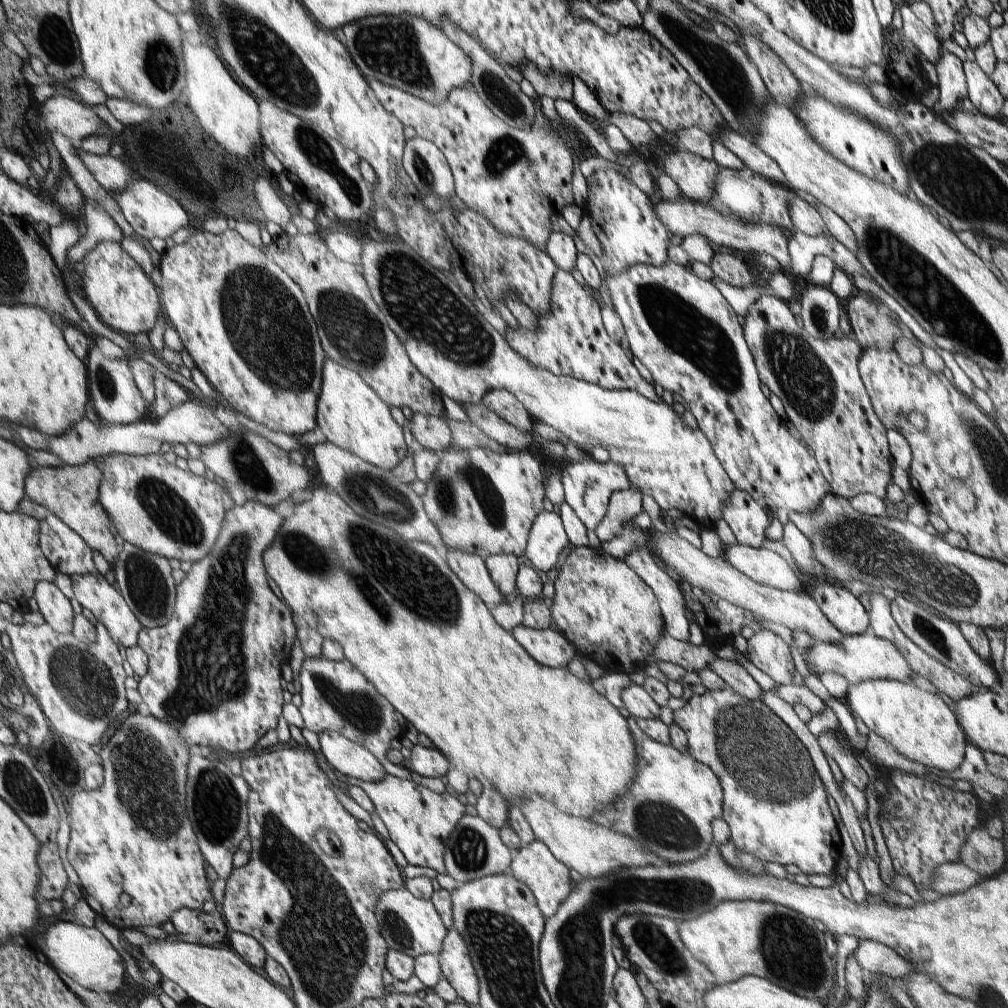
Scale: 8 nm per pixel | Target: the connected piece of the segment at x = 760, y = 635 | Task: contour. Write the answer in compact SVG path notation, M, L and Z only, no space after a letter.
M755 630L755 634L747 640L747 652L743 652L743 656L779 686L791 684L795 668L787 646L789 644L773 632Z

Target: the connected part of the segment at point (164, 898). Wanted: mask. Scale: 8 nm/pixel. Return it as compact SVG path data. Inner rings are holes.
M131 714L127 720L123 720L123 724L113 732L113 736L109 738L109 742L101 748L101 764L103 764L103 782L101 782L101 786L97 788L97 790L83 790L83 792L75 792L75 794L71 794L71 798L67 800L67 804L69 804L69 812L67 812L67 820L69 820L69 844L67 844L67 860L69 860L69 864L71 864L71 868L75 870L75 874L79 876L79 890L81 890L81 898L83 900L87 900L87 904L95 910L95 914L99 914L103 920L107 920L109 924L113 924L117 930L121 930L121 928L135 928L135 926L155 926L155 928L161 928L163 926L163 922L167 922L169 918L171 918L171 914L173 912L177 912L177 910L181 910L181 908L191 908L191 910L201 910L201 904L207 900L207 898L213 898L213 896L209 896L209 886L207 886L207 880L205 880L205 876L203 876L203 858L201 858L201 850L197 850L197 838L195 838L195 832L193 832L193 826L191 826L191 822L189 822L189 814L187 814L187 806L185 806L185 782L187 782L187 754L189 752L189 748L185 748L185 744L183 744L183 740L177 736L177 732L173 730L173 728L169 728L169 724L165 724L165 722L161 722L161 720L157 720L155 716L139 716L139 714Z

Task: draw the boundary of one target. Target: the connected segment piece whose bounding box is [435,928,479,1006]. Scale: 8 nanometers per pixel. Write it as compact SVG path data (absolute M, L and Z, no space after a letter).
M451 928L443 940L443 948L437 956L439 968L443 978L449 982L449 986L455 990L455 994L467 1004L475 1006L479 1002L479 984L475 970L471 966L467 948L463 940L459 938L457 930Z

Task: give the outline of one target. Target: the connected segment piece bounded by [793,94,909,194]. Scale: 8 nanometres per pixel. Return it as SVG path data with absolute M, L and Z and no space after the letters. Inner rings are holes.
M801 96L797 108L793 110L799 120L805 124L807 132L813 136L813 140L817 144L821 144L827 152L831 152L835 158L839 158L843 164L847 164L849 168L879 180L891 188L895 188L899 194L905 194L907 190L907 170L899 160L899 146L897 142L887 136L885 132L879 132L879 128L875 128L873 124L869 124L867 120L861 120L857 116L853 116L851 112L845 112L833 104L829 104L823 96Z

